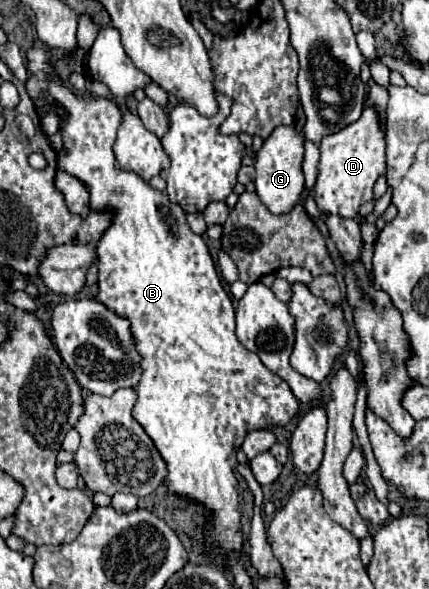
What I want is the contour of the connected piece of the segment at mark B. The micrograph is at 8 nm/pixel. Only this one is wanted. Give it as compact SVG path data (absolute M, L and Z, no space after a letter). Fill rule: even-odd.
M31 48L29 54L27 54L27 70L29 70L29 80L27 80L27 92L31 96L31 100L35 102L35 106L39 108L39 116L45 116L47 112L55 112L61 116L63 110L69 112L69 120L63 122L63 144L65 144L65 152L59 152L59 168L77 176L81 182L87 184L89 188L89 194L91 194L91 210L107 210L107 208L113 208L115 210L115 218L113 218L113 224L111 228L101 236L101 240L97 242L97 256L99 256L99 302L103 302L107 308L111 308L113 312L117 312L119 316L125 316L131 320L131 332L135 336L135 342L137 342L137 350L139 354L143 356L143 362L141 362L141 368L143 368L143 376L137 384L137 404L133 408L133 418L145 428L145 432L151 436L151 440L155 442L157 450L161 452L163 460L167 462L167 468L169 468L169 474L167 474L167 486L171 492L175 494L181 494L181 496L189 496L191 500L197 500L197 502L203 502L209 510L211 510L211 516L213 516L213 526L211 530L207 532L211 542L207 542L209 548L215 548L215 544L219 544L221 548L225 550L231 550L231 552L243 552L243 532L241 532L241 522L239 522L239 502L237 502L237 478L235 478L235 452L237 448L243 444L245 436L253 430L259 430L259 428L275 428L275 426L285 426L291 422L291 418L297 414L299 410L299 400L295 398L295 394L291 392L291 388L277 376L273 374L269 368L263 366L263 362L259 360L259 356L251 350L247 350L245 346L241 346L241 342L237 340L235 336L235 310L233 310L233 304L227 296L227 292L223 290L221 286L221 280L215 272L215 264L213 264L213 258L209 254L209 248L207 244L203 242L201 236L193 234L191 228L187 226L187 220L185 220L185 212L179 204L171 204L171 200L167 198L165 192L159 192L159 190L153 190L141 176L133 174L133 172L125 172L117 166L117 160L115 160L115 154L113 154L113 144L115 144L115 138L117 138L117 128L121 124L121 112L119 108L109 102L107 98L91 98L89 94L77 98L71 90L67 90L63 86L63 82L59 80L53 80L49 76L49 66L47 66L47 52L43 48ZM43 88L47 88L53 98L63 106L63 108L57 108L57 106L51 106L47 102L47 98L41 94Z

